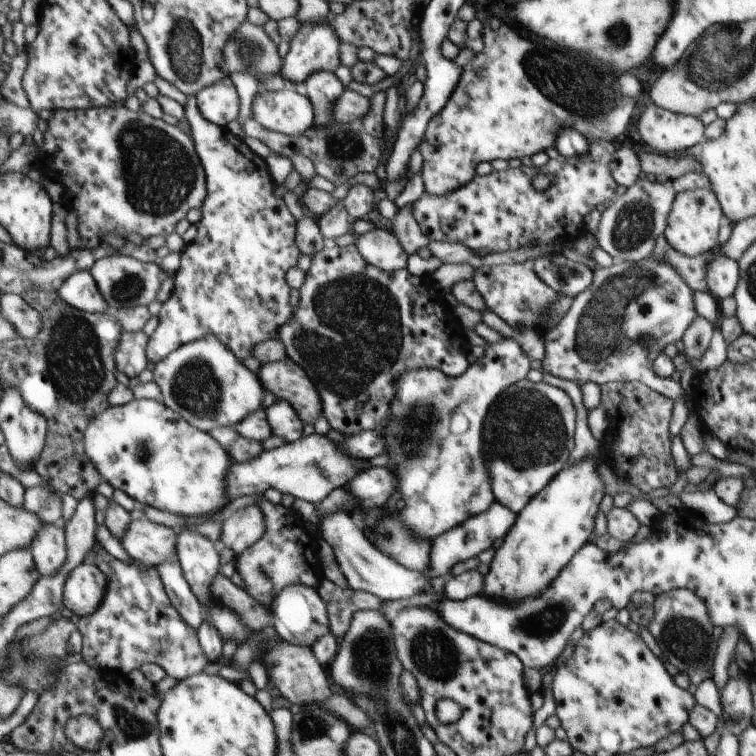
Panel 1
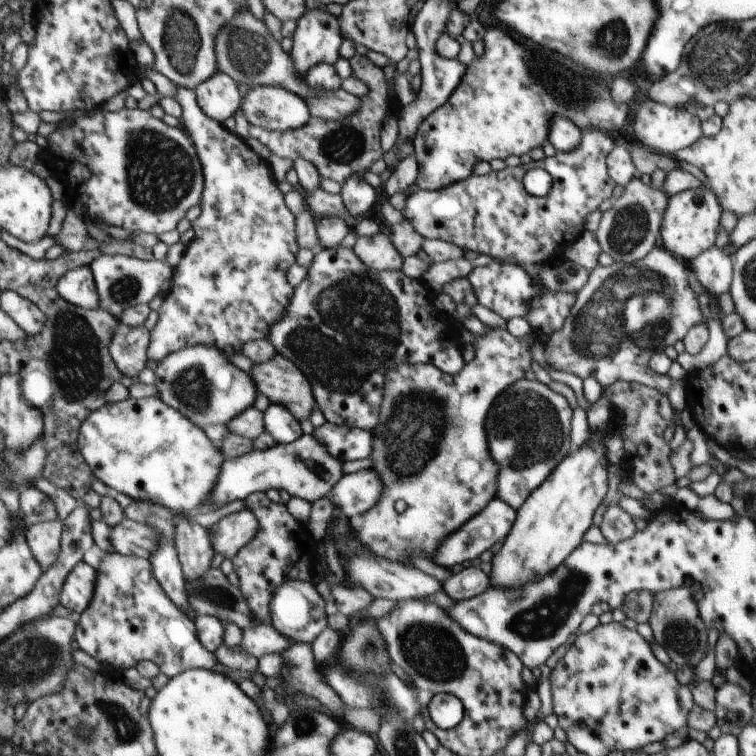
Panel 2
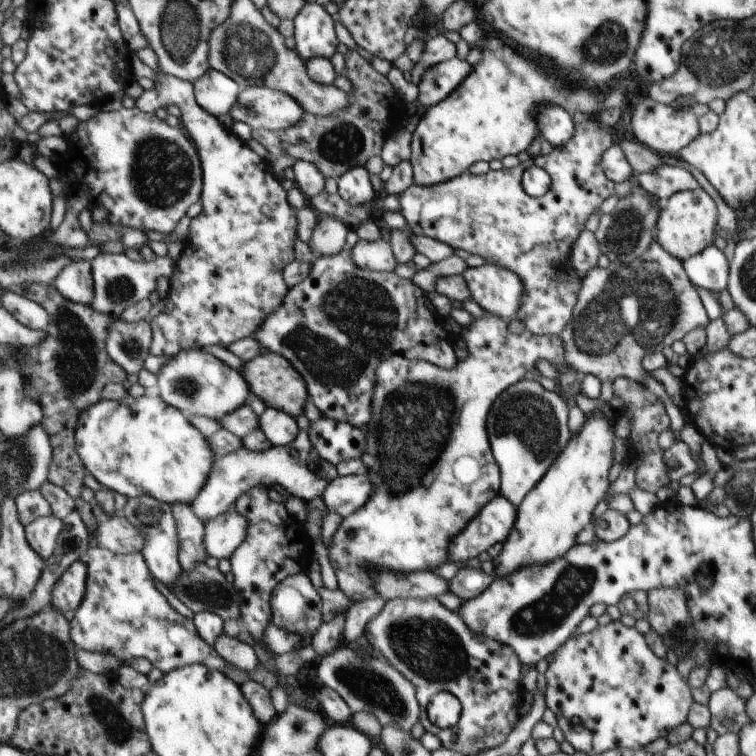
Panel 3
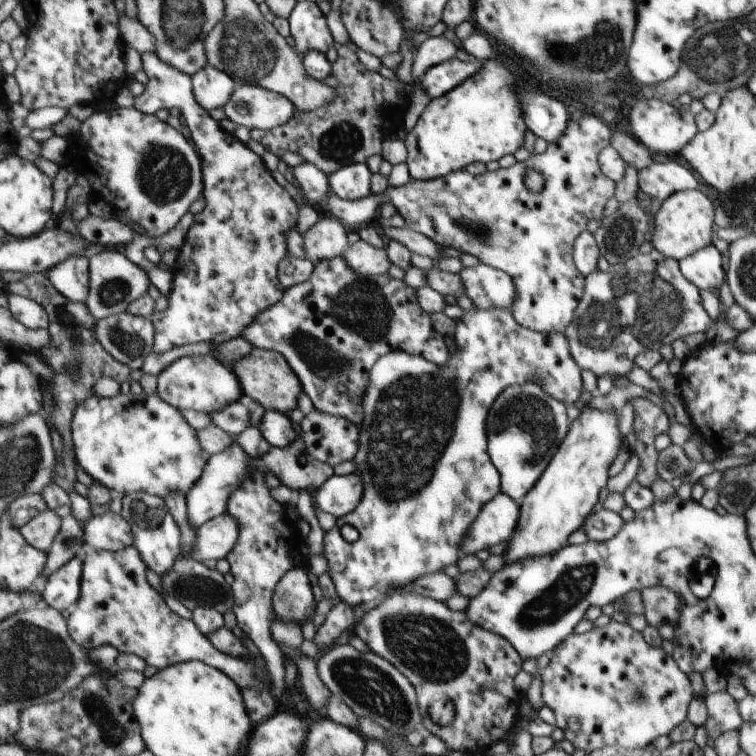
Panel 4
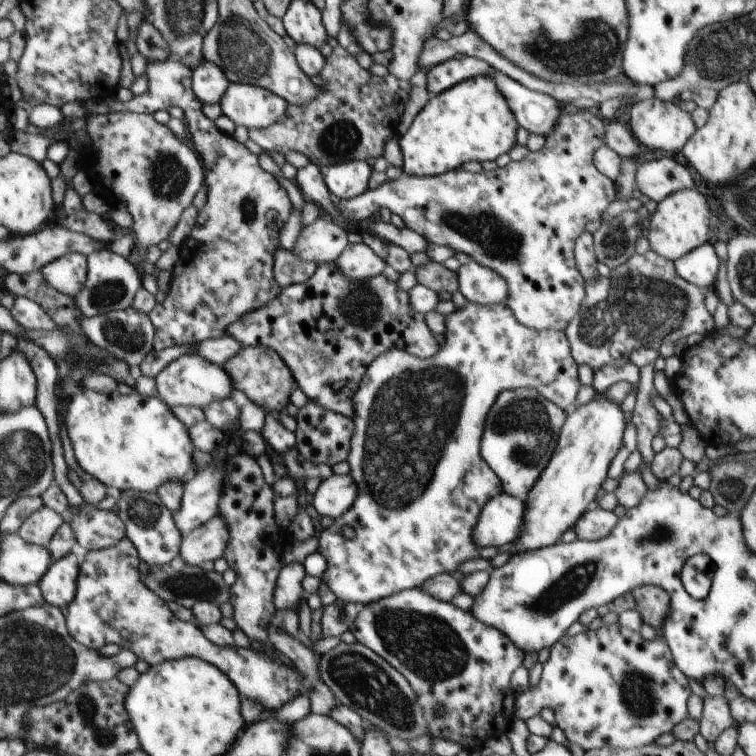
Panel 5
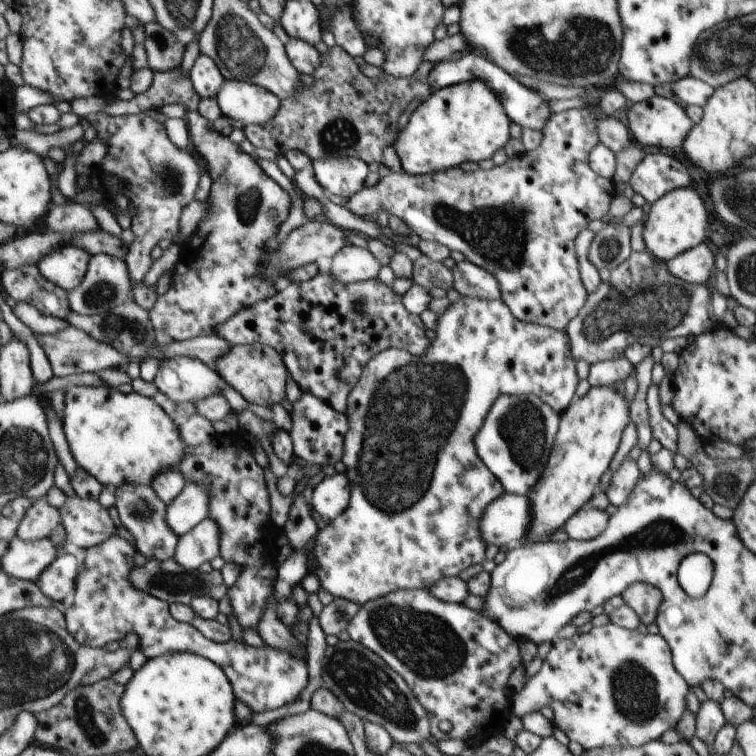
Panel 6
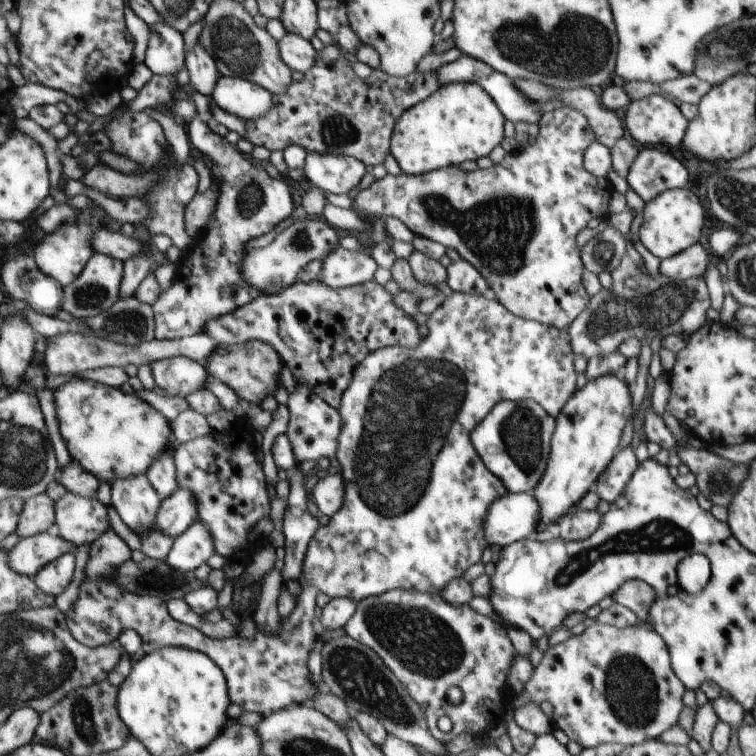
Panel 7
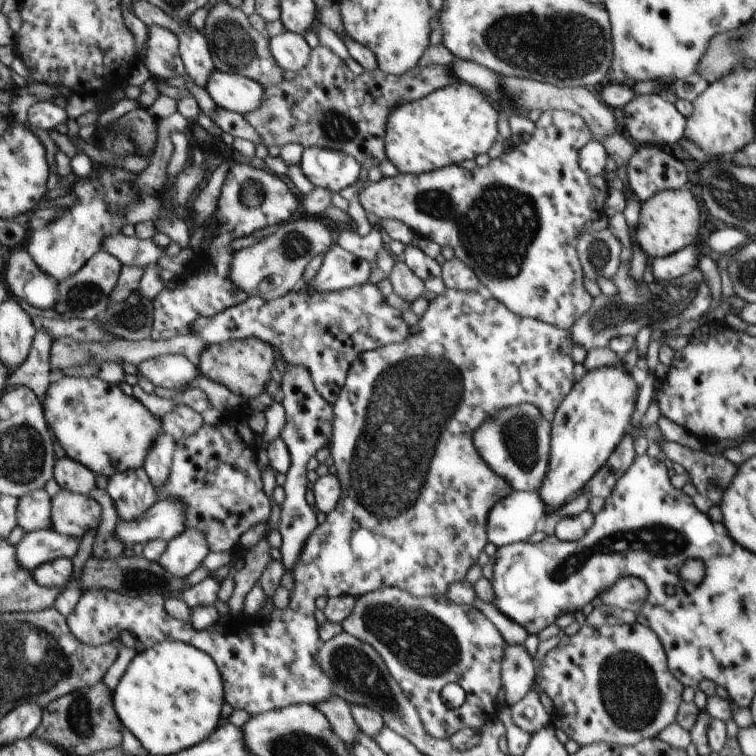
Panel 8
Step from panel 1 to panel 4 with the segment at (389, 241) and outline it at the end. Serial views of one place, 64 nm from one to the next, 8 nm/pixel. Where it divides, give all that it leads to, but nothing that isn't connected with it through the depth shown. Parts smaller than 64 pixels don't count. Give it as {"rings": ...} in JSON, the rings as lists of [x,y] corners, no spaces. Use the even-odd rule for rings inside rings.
{"rings":[[[360,239],[348,248],[348,252],[342,254],[346,264],[354,268],[360,274],[388,273],[392,266],[386,248],[374,248],[374,246]]]}

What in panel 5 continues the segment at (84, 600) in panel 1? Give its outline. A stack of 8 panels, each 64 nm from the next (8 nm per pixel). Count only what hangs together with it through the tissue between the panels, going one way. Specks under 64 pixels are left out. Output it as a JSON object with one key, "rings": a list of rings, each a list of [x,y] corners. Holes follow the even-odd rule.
{"rings":[[[74,553],[53,564],[40,582],[47,602],[66,610],[79,595],[82,572],[83,564],[78,562],[78,556]]]}

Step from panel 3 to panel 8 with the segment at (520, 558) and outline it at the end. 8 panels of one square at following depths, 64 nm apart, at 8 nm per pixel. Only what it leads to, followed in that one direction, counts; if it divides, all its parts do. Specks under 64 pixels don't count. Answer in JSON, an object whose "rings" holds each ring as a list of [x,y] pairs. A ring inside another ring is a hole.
{"rings":[[[616,364],[588,371],[573,386],[551,421],[549,466],[543,486],[537,491],[548,513],[566,506],[566,498],[578,494],[580,488],[584,490],[620,444],[638,394],[637,382],[622,367]]]}

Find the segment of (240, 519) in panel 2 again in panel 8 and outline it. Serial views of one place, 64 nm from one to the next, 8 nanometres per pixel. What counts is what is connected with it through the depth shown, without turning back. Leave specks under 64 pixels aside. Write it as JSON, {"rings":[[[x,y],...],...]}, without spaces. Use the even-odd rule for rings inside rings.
{"rings":[[[188,529],[181,536],[169,542],[167,552],[158,563],[174,577],[185,579],[202,567],[202,562],[206,561],[211,552],[207,537],[201,531]]]}

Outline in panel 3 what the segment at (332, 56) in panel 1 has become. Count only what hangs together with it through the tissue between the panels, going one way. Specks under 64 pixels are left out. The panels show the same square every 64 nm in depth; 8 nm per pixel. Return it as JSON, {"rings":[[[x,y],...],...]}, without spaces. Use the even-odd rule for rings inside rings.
{"rings":[[[306,4],[306,8],[295,18],[296,50],[306,64],[314,58],[329,58],[336,53],[340,41],[336,36],[336,18],[324,5]]]}

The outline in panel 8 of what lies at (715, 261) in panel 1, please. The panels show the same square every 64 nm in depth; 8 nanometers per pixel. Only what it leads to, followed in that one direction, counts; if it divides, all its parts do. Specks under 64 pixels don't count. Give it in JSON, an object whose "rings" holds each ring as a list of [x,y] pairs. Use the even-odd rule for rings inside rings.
{"rings":[[[696,245],[684,248],[673,256],[659,257],[653,260],[650,270],[655,281],[671,282],[698,267],[699,255],[696,257]]]}

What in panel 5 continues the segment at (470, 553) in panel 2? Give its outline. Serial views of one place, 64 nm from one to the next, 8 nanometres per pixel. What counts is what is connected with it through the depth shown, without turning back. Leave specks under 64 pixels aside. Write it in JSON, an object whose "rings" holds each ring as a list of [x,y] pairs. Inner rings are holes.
{"rings":[[[502,491],[490,499],[472,529],[471,539],[476,548],[512,547],[517,541],[524,524],[526,504]]]}

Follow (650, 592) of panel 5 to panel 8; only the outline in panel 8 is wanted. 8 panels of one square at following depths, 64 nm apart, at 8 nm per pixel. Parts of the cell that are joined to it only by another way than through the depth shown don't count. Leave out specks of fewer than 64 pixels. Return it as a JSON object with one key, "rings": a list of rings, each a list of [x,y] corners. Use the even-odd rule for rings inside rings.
{"rings":[[[624,575],[600,596],[604,605],[616,606],[638,614],[647,598],[647,587],[642,580]]]}

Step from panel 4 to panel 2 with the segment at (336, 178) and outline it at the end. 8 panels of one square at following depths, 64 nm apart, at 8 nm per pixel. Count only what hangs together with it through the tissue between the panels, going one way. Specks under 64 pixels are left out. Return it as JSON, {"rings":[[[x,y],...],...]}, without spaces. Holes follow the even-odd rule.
{"rings":[[[356,172],[346,183],[341,184],[340,195],[343,203],[347,205],[347,212],[352,216],[354,221],[362,218],[362,212],[370,210],[370,206],[376,200],[374,187],[364,181],[361,172]]]}

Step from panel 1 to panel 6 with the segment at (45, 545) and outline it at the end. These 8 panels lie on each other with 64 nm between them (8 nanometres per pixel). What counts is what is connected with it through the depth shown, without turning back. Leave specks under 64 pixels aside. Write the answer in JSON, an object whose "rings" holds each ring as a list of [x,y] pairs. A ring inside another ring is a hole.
{"rings":[[[48,498],[38,499],[20,526],[19,538],[26,541],[46,539],[61,525],[63,525],[61,510],[54,508],[48,502]]]}

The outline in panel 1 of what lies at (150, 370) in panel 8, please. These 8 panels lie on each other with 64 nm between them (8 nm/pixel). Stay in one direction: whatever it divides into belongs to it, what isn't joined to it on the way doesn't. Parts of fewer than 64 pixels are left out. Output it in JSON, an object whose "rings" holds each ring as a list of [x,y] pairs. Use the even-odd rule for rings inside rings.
{"rings":[[[212,335],[175,350],[162,363],[157,363],[154,371],[156,382],[164,391],[165,403],[196,428],[214,432],[216,428],[237,427],[263,409],[267,386],[264,385],[261,374],[252,372],[243,361],[236,356],[235,350],[228,345],[227,341]]]}

